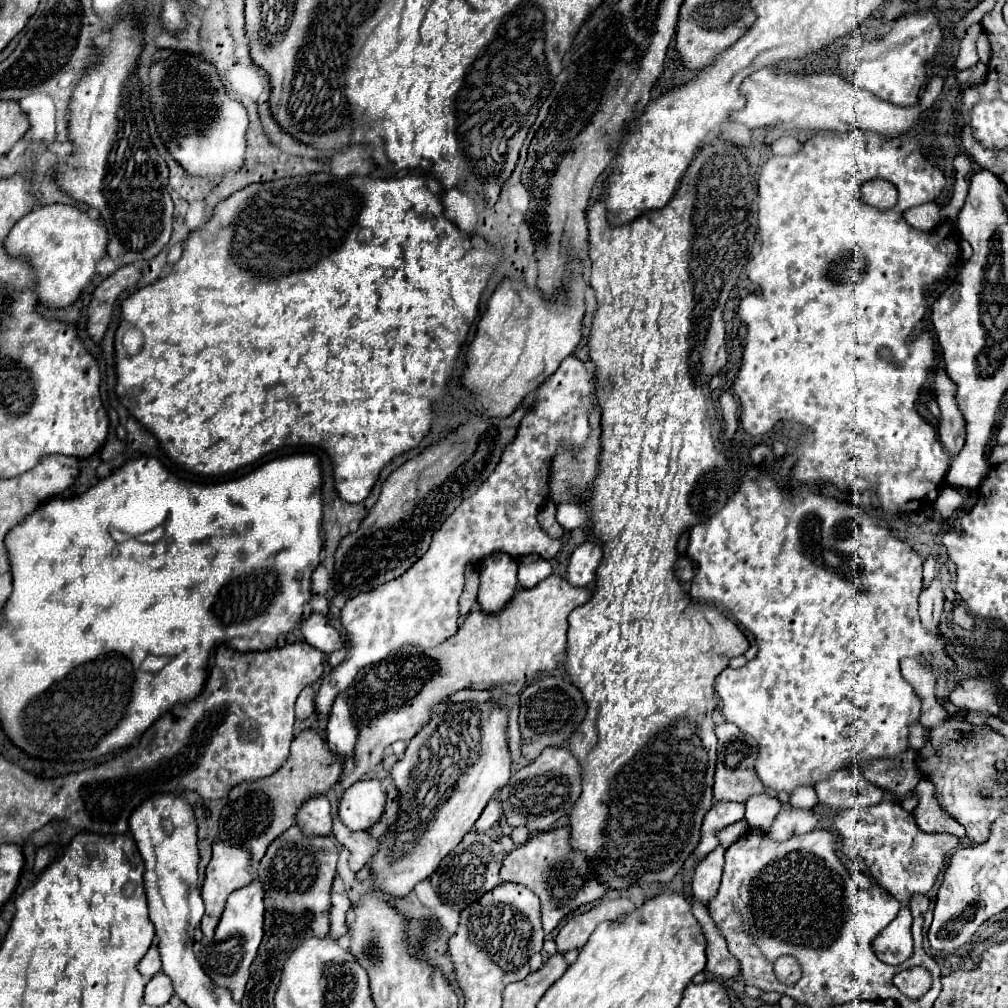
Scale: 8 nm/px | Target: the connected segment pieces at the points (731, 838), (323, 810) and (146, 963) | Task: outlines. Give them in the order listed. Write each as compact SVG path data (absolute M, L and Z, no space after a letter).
M746 821L744 823L736 823L734 827L728 827L728 829L720 829L718 831L718 839L720 839L720 845L724 847L724 849L728 849L738 837L742 837L744 835L744 831L746 831Z
M326 795L308 797L296 811L296 825L300 825L300 829L304 829L308 837L328 835L332 831L332 813Z
M152 945L148 949L148 953L142 957L142 961L138 963L138 971L146 979L152 979L156 973L160 973L160 969L162 969L162 963L160 963L160 955L158 955L158 947Z

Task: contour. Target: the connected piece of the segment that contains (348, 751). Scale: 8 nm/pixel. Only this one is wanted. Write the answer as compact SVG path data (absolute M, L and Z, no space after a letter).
M342 695L334 701L332 713L328 717L326 735L328 735L328 747L336 757L340 757L342 761L348 761L354 757L358 729L352 723L350 709Z

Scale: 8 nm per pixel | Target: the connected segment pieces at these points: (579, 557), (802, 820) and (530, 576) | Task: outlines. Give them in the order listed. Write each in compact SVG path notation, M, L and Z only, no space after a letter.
M584 541L568 559L568 573L566 579L574 587L590 587L594 581L596 567L602 561L602 549L598 543Z
M792 809L792 811L780 811L774 823L768 827L768 835L774 841L786 841L792 835L802 835L818 827L820 815L808 809Z
M522 557L518 563L520 563L518 565L520 587L534 587L552 573L550 563L540 557Z

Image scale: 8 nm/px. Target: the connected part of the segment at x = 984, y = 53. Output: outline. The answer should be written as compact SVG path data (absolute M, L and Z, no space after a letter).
M980 33L978 39L976 39L976 51L978 51L978 57L980 57L982 63L989 63L991 48L987 35L984 35L984 33Z

